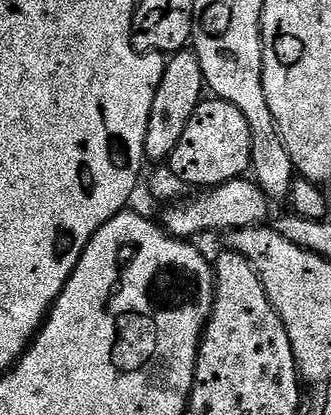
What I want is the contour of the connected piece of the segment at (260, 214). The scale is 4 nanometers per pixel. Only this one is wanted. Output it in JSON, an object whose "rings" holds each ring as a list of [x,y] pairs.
{"rings":[[[242,178],[215,188],[202,191],[194,200],[190,198],[174,202],[164,209],[159,223],[170,236],[176,240],[192,241],[193,236],[201,236],[204,232],[221,232],[239,228],[256,228],[264,225],[269,216],[271,201],[263,194],[263,190],[252,179]]]}

